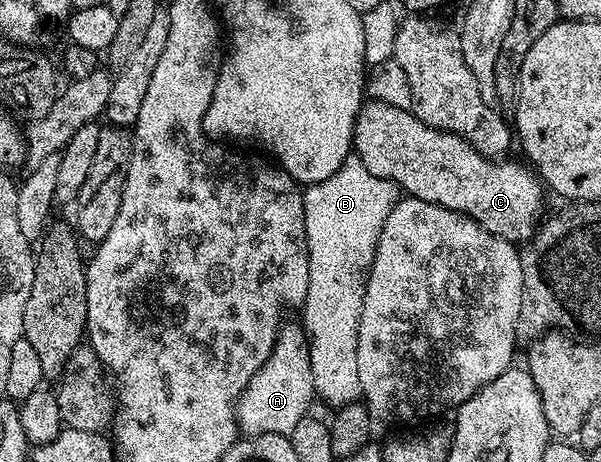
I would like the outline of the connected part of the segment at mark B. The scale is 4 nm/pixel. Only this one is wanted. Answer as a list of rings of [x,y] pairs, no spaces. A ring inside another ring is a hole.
[[[349,155],[344,165],[330,179],[307,186],[303,190],[304,218],[306,219],[306,243],[308,244],[308,262],[310,263],[310,287],[306,287],[306,299],[302,306],[304,322],[302,328],[308,337],[310,371],[314,375],[315,396],[329,401],[332,407],[350,405],[361,400],[358,379],[358,323],[362,315],[364,302],[364,283],[366,280],[363,267],[371,266],[380,238],[386,215],[396,206],[402,193],[392,181],[378,175],[370,175],[359,157]]]

